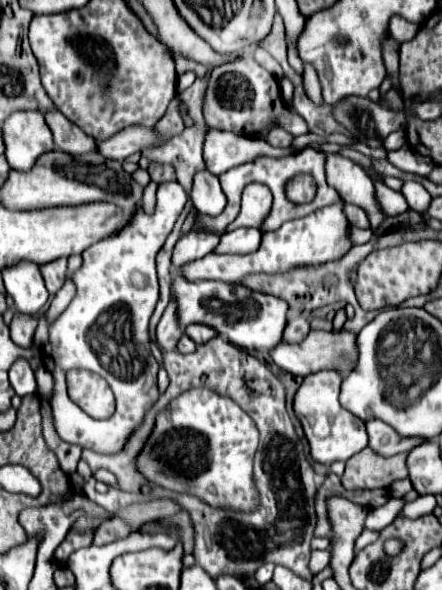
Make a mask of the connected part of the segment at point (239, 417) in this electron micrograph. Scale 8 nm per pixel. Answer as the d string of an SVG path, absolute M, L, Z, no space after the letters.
M193 388L159 412L155 430L137 458L137 468L145 478L169 490L195 494L217 508L249 512L257 506L257 490L253 486L257 438L257 426L231 398L219 396L209 388Z

